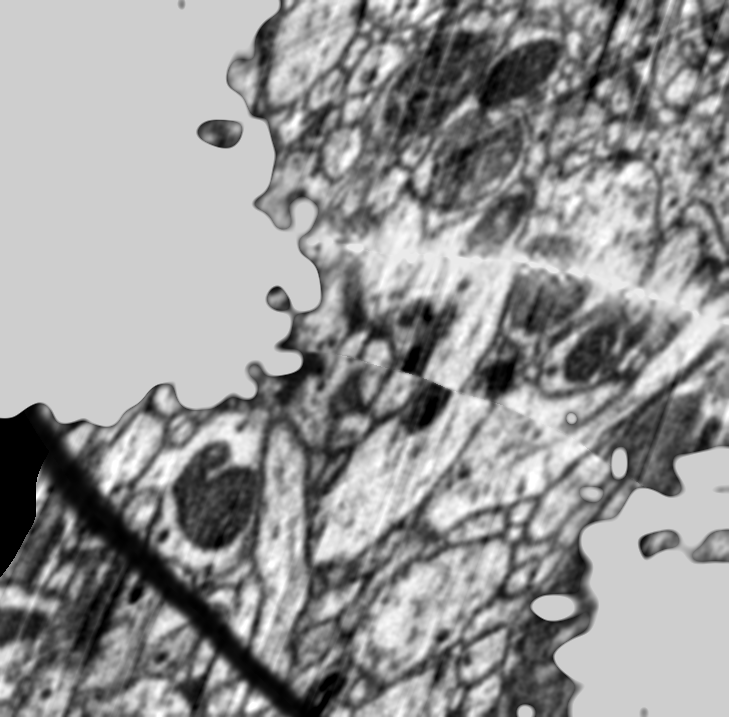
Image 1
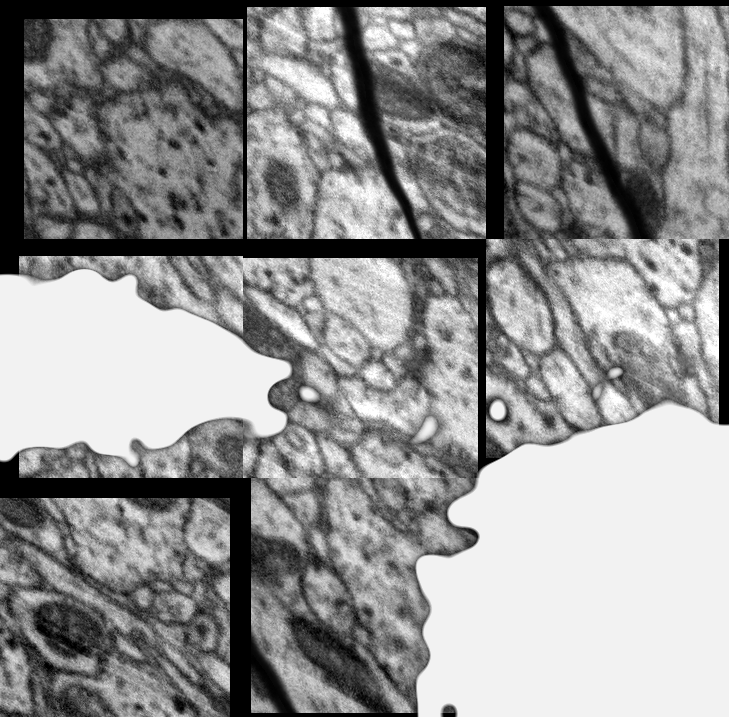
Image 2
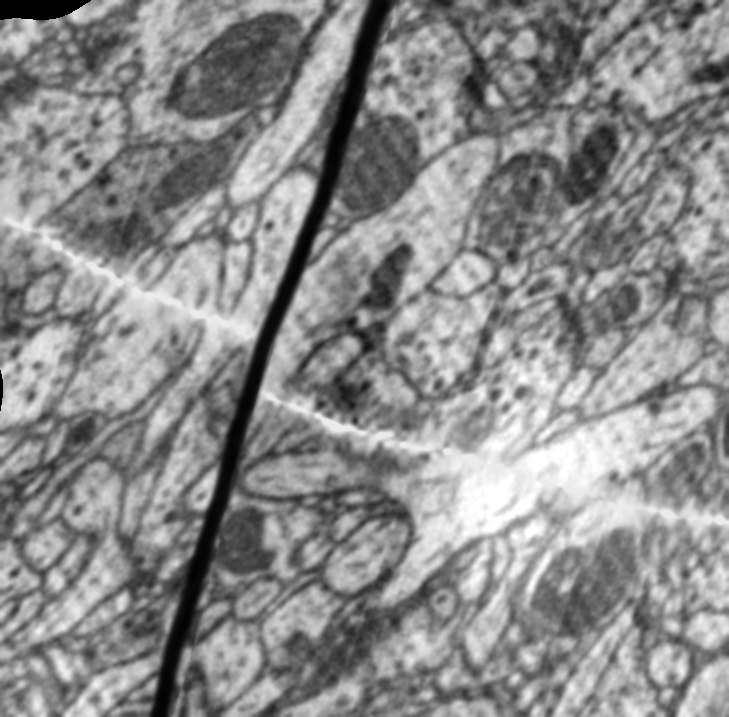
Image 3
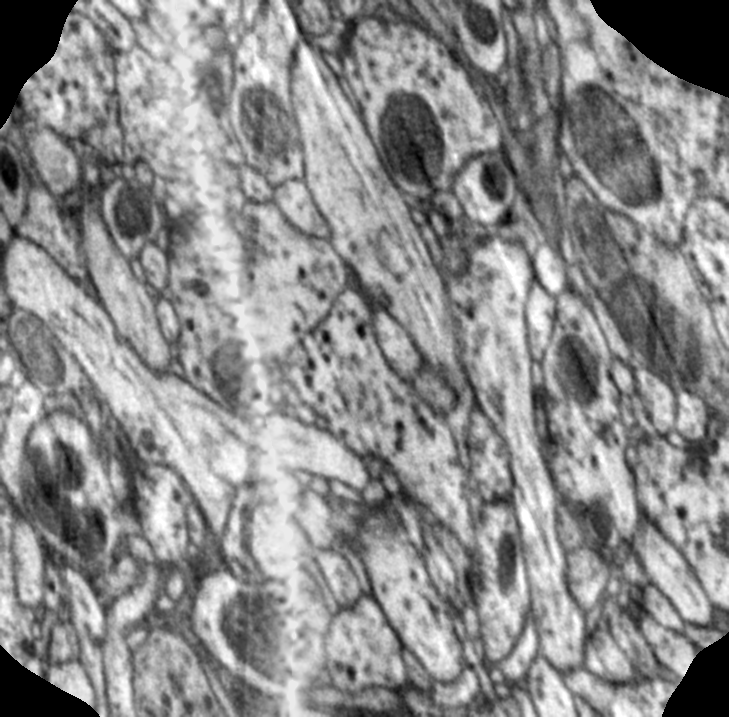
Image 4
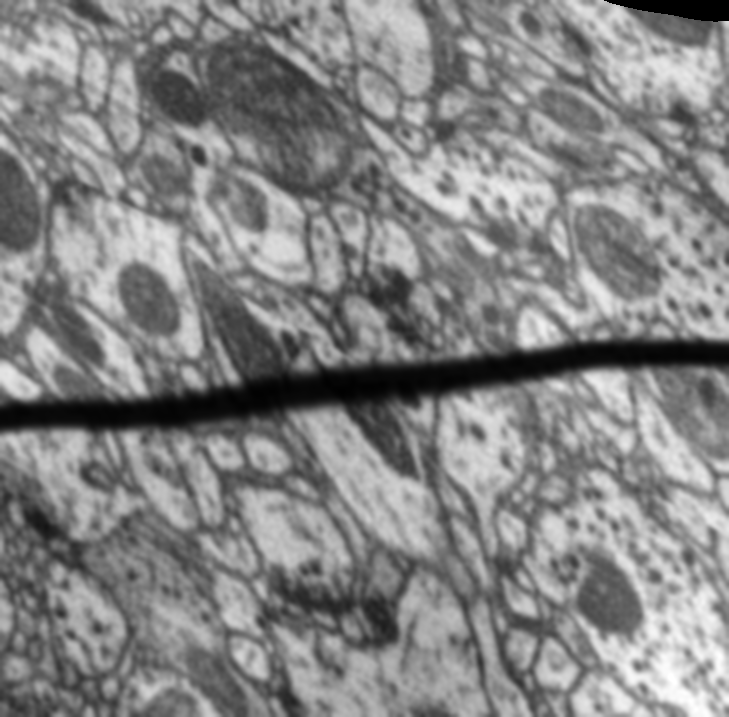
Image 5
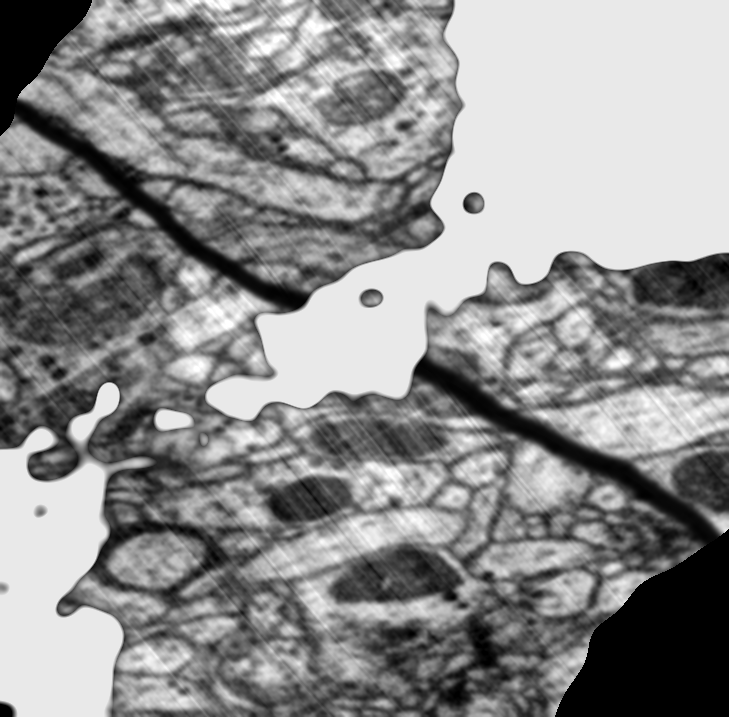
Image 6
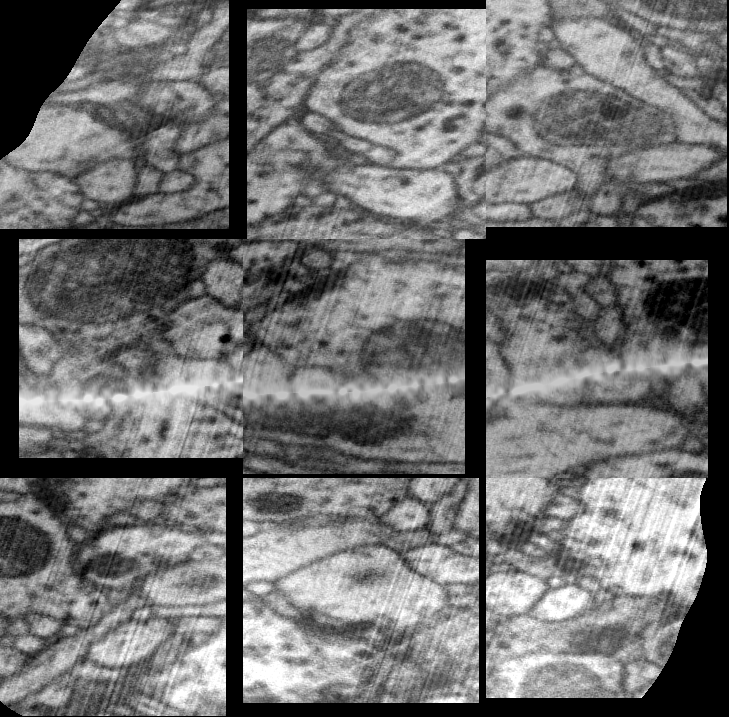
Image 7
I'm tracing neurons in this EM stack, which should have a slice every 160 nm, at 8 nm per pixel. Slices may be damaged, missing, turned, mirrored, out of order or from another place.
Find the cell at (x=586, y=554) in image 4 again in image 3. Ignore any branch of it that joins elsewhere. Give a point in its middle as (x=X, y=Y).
(x=92, y=508)

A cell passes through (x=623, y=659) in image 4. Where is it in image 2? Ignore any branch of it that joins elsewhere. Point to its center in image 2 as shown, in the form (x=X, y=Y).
(x=50, y=233)

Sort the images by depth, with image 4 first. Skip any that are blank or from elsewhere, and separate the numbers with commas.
4, 3, 1, 2, 5, 7, 6

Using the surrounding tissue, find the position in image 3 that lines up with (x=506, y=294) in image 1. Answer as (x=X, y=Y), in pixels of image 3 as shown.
(x=382, y=212)

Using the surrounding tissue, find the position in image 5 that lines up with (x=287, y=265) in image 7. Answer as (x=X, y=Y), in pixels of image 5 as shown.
(x=419, y=298)

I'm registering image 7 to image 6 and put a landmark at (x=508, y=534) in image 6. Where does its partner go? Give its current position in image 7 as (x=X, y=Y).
(x=469, y=544)

